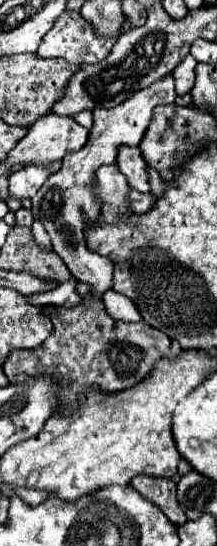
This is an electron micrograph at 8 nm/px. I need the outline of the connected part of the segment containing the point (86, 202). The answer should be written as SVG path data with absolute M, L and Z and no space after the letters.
M168 74L162 80L154 82L150 88L136 92L132 98L118 104L116 108L106 109L102 106L95 108L92 111L94 123L86 146L78 152L68 154L64 160L64 166L58 172L54 172L46 180L46 184L42 184L42 188L36 192L36 196L32 198L32 214L34 214L34 218L38 218L44 224L46 232L50 234L54 252L64 260L70 274L78 282L86 282L92 288L92 292L98 296L102 296L106 290L112 288L112 284L114 284L112 270L114 268L112 268L112 260L108 256L90 252L90 248L86 244L86 236L84 236L84 214L88 214L88 220L92 220L92 222L98 218L98 196L94 196L94 190L90 188L90 184L94 184L92 182L94 172L102 164L116 162L119 146L138 146L138 142L142 140L142 136L150 124L154 106L174 104L174 98L176 98L174 76Z

